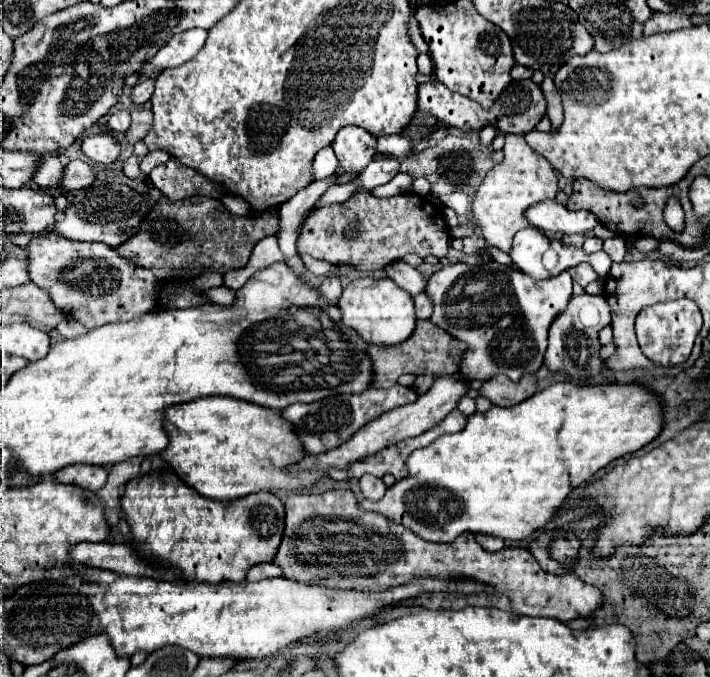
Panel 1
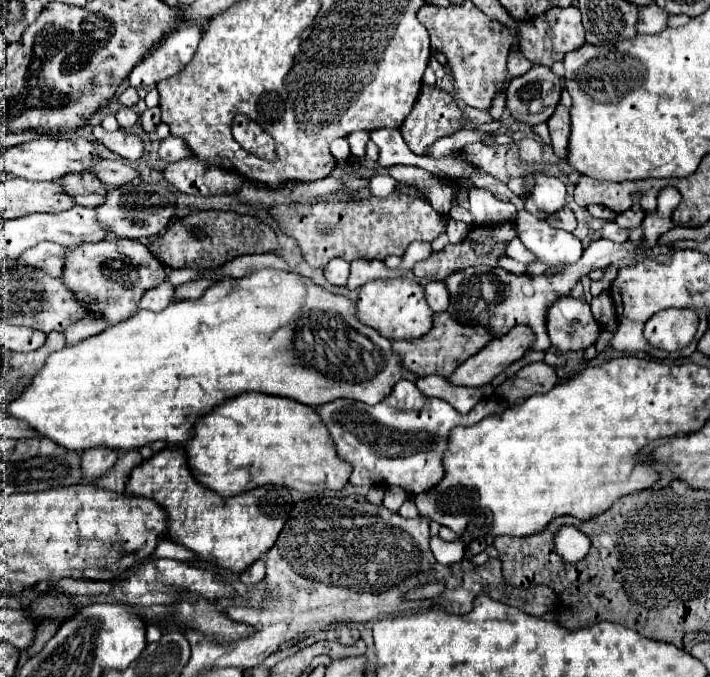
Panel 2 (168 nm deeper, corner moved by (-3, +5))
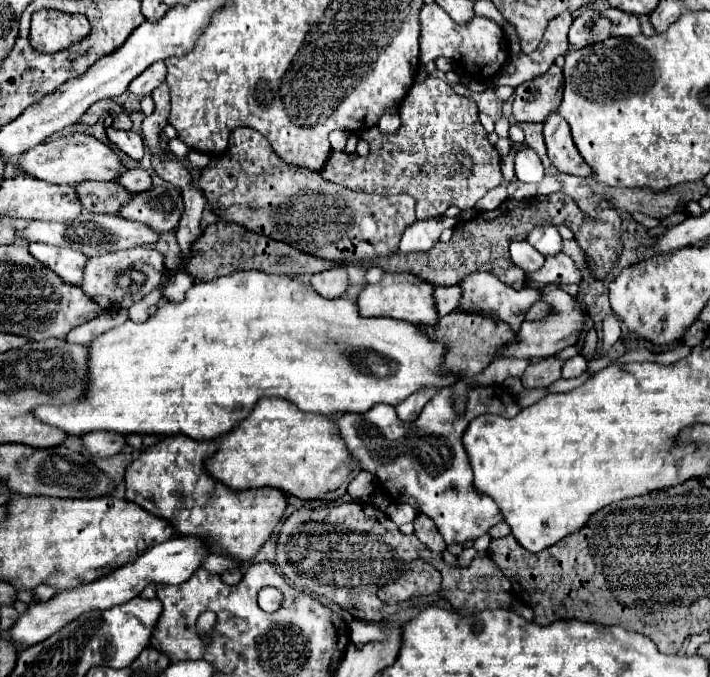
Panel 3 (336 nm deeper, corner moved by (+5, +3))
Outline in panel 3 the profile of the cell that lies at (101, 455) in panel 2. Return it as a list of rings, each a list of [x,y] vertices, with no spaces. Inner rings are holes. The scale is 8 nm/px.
[[[92,431],[92,435],[82,437],[82,443],[94,457],[112,457],[126,445],[126,437],[108,435],[108,431],[98,431],[98,433]]]

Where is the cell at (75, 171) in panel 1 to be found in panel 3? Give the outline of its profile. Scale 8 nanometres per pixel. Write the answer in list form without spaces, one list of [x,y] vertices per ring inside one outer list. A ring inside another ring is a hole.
[[[128,169],[118,177],[118,183],[122,187],[126,187],[130,193],[140,193],[140,191],[148,191],[152,187],[152,179],[148,175],[148,171],[144,169]]]

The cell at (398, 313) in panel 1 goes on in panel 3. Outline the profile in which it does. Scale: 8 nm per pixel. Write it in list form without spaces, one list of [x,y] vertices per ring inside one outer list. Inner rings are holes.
[[[384,273],[384,279],[376,285],[366,285],[358,297],[358,307],[362,317],[392,317],[420,325],[436,325],[438,311],[434,309],[432,291],[436,287],[432,283],[424,283],[424,279],[416,279],[414,275],[404,273]]]

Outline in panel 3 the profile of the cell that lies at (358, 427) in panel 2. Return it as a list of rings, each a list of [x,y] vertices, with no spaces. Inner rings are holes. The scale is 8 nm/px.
[[[492,385],[492,387],[474,387],[472,391],[468,391],[464,413],[456,411],[454,393],[440,391],[440,395],[434,395],[424,405],[420,417],[414,423],[402,423],[396,417],[394,407],[382,405],[382,403],[372,407],[368,413],[362,413],[362,415],[358,415],[358,413],[338,415],[336,423],[340,427],[342,439],[348,443],[348,449],[350,449],[352,457],[356,457],[360,461],[362,469],[374,473],[376,479],[380,481],[380,485],[386,489],[386,493],[394,501],[408,503],[416,511],[428,515],[436,523],[436,527],[442,533],[446,545],[450,545],[450,543],[466,543],[466,541],[472,541],[476,537],[482,537],[484,533],[488,533],[490,527],[504,521],[504,517],[500,515],[500,509],[496,507],[494,499],[488,499],[488,495],[480,495],[480,491],[476,491],[472,487],[472,467],[468,463],[468,453],[464,451],[464,443],[462,443],[462,435],[468,429],[468,423],[474,417],[484,415],[484,413],[514,417],[514,415],[518,415],[518,411],[520,411],[520,407],[518,407],[514,395],[508,389],[504,393],[500,389],[500,385]]]

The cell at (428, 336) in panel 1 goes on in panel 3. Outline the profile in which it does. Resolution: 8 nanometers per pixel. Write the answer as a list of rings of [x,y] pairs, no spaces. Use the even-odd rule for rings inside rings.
[[[458,309],[440,317],[436,327],[424,327],[424,331],[430,335],[430,339],[438,339],[438,341],[448,343],[448,351],[444,357],[444,369],[452,371],[458,377],[478,375],[480,371],[484,371],[492,363],[494,355],[502,347],[516,341],[516,333],[504,321],[490,319],[484,315],[476,315],[476,313],[464,313]]]

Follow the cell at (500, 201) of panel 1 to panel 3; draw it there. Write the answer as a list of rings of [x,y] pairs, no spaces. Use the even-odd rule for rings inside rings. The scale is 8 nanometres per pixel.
[[[516,241],[516,243],[512,243],[510,245],[510,255],[512,255],[512,261],[520,269],[524,269],[528,275],[534,273],[534,271],[538,271],[544,265],[544,261],[546,261],[546,257],[540,255],[528,241]]]

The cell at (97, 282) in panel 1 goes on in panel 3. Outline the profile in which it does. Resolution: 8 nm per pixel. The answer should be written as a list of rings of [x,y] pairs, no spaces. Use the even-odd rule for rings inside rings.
[[[136,247],[136,249],[126,249],[126,251],[116,251],[100,257],[88,259],[88,265],[84,269],[84,281],[80,289],[84,289],[100,307],[124,307],[128,309],[130,305],[138,303],[142,297],[146,297],[150,291],[162,285],[162,275],[164,275],[164,255],[158,253],[156,249],[150,247]],[[132,275],[132,285],[128,289],[120,287],[120,277]]]

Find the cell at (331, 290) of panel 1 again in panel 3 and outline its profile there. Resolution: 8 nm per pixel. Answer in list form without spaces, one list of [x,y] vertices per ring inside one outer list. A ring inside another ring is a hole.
[[[334,267],[328,271],[322,271],[318,275],[310,275],[308,283],[324,297],[324,299],[338,299],[348,289],[348,273],[346,267]]]

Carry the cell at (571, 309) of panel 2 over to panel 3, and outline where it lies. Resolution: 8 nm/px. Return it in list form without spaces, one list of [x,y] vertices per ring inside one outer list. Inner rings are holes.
[[[538,301],[538,303],[532,305],[532,309],[528,309],[528,313],[526,313],[526,321],[538,321],[538,319],[544,319],[548,313],[550,313],[548,303]]]

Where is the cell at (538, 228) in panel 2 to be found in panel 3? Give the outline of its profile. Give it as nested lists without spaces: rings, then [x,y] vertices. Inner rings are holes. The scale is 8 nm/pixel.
[[[534,227],[528,235],[528,243],[542,255],[556,255],[562,251],[562,237],[556,227]]]

